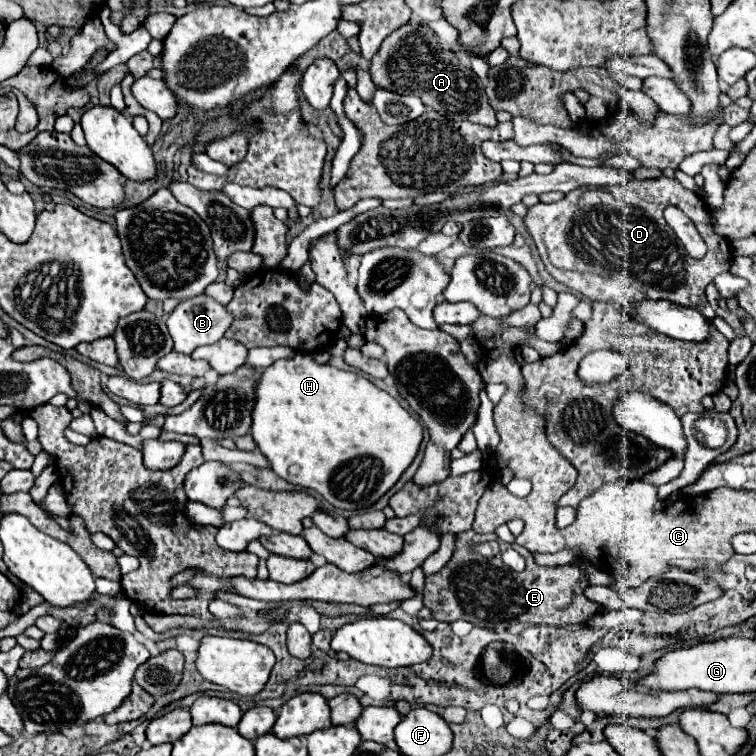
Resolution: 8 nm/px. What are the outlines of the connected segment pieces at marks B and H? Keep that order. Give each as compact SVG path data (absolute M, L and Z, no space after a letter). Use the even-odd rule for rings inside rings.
M201 294L201 296L195 296L195 298L183 300L169 314L167 328L169 328L169 334L171 334L173 342L175 342L175 350L181 352L181 354L191 354L197 346L205 346L205 344L219 342L231 322L233 322L233 316L225 310L223 304L219 304L213 298Z
M295 352L291 358L271 364L255 384L251 436L283 480L319 492L341 510L361 510L377 502L413 462L423 440L423 428L401 404L365 376L319 364L311 354Z

